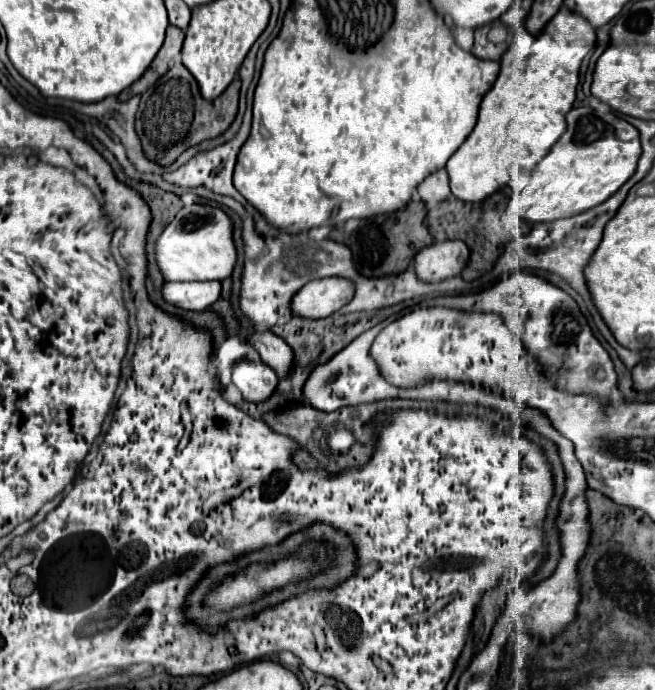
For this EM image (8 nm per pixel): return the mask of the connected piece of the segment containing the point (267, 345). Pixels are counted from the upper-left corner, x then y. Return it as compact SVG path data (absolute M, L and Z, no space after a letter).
M266 331L262 335L250 335L252 347L258 351L260 359L274 369L278 379L286 379L294 369L294 351L286 345L284 339Z

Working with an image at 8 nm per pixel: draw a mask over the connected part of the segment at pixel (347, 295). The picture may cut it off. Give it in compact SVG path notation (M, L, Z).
M346 277L314 279L292 299L292 313L308 319L324 319L342 309L354 297L356 285Z

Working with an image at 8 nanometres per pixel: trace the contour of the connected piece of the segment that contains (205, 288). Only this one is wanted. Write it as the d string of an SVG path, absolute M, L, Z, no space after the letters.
M220 281L168 283L168 285L164 285L164 299L182 309L204 311L218 301L220 291L222 291Z

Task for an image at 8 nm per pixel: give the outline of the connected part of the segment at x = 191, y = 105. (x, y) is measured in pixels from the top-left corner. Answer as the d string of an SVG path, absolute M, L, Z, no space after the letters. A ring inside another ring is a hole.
M176 57L172 61L172 67L166 71L166 75L162 75L160 81L142 95L142 103L136 117L136 131L142 139L146 157L160 165L170 165L184 149L204 139L212 139L220 135L224 129L228 129L228 125L236 117L238 95L240 95L240 79L236 77L218 99L214 101L204 99L200 95L196 79ZM168 93L170 93L170 101L168 101Z

